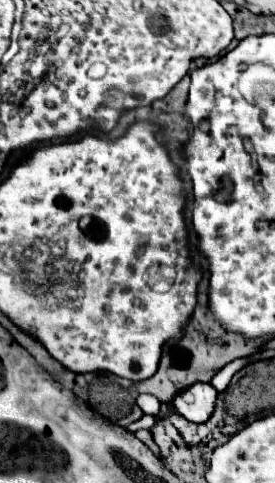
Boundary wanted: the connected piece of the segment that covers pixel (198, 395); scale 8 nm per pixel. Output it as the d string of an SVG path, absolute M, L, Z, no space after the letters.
M196 382L186 390L178 392L178 396L174 396L172 408L190 422L204 422L214 410L216 396L218 392L210 384Z

